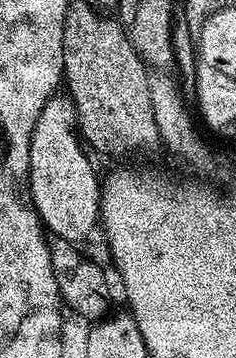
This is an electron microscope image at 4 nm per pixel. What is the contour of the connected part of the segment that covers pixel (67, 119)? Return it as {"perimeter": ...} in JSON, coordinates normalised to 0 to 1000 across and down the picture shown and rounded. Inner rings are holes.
{"perimeter":[[[233,263],[174,304],[157,344],[144,349],[136,391],[123,408],[123,469],[110,483],[127,503],[131,573],[178,612],[191,640],[233,662],[280,668],[318,682],[373,662],[390,642],[407,642],[428,595],[428,511],[407,480],[356,430],[360,411],[343,397],[331,360],[322,307],[305,277],[280,263]]]}

